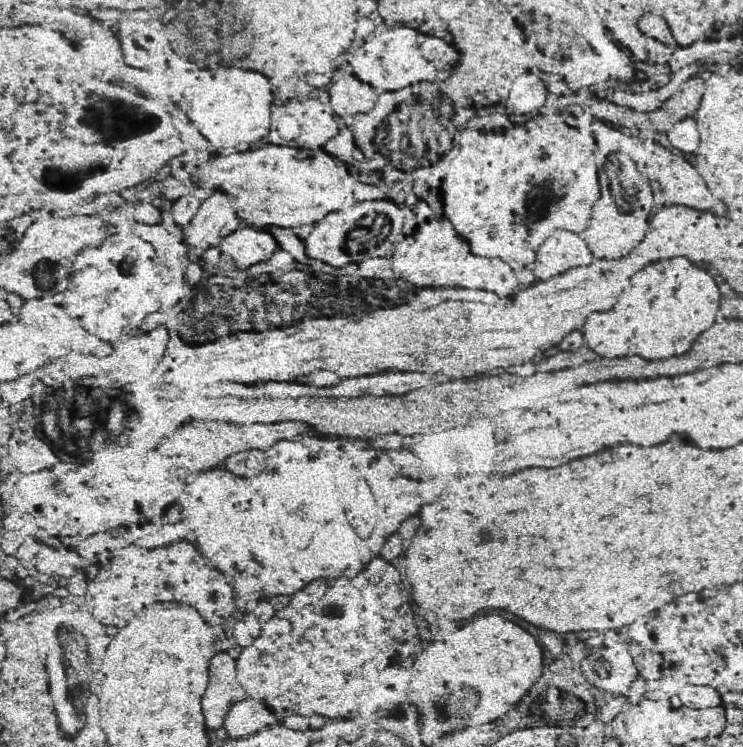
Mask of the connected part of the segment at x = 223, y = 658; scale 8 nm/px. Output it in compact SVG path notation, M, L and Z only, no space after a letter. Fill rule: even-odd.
M216 653L210 659L208 675L210 683L202 697L202 715L208 729L216 731L226 723L228 711L246 699L246 693L236 681L236 663L226 653Z

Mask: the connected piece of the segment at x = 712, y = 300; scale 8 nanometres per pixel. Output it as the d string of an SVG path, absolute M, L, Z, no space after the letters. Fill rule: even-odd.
M680 257L672 261L662 261L656 265L648 265L640 269L620 291L616 305L608 313L594 313L586 319L586 323L580 327L586 345L598 355L606 359L616 357L628 357L630 353L640 355L650 361L658 359L672 359L680 357L682 353L688 353L694 341L710 329L710 325L716 323L718 311L720 311L720 299L722 293L714 281L714 277L706 271L702 271L692 261Z

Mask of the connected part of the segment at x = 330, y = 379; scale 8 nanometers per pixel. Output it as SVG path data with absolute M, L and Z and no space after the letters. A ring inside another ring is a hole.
M316 371L312 375L312 385L318 385L318 387L330 387L330 385L336 385L338 383L338 377L330 371Z

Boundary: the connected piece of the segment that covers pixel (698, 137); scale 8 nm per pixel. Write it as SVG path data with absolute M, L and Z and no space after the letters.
M694 117L676 123L668 133L668 145L682 155L698 155L700 143L702 143L702 129Z

